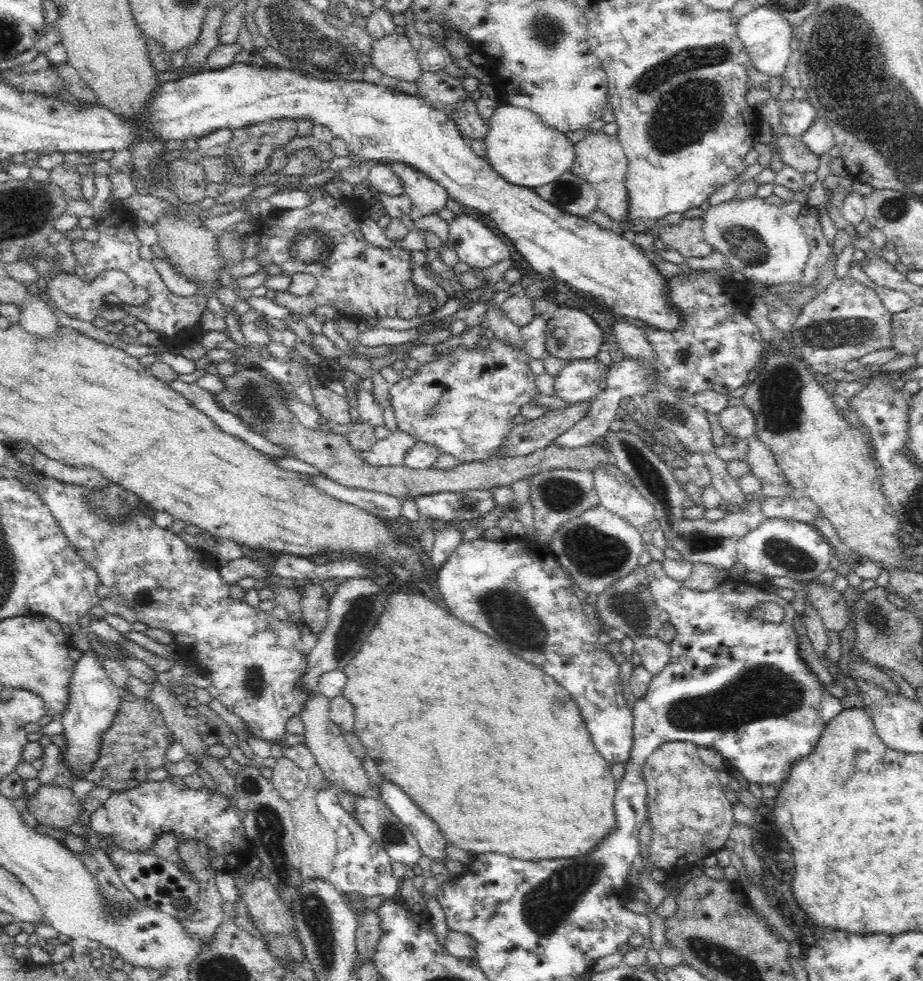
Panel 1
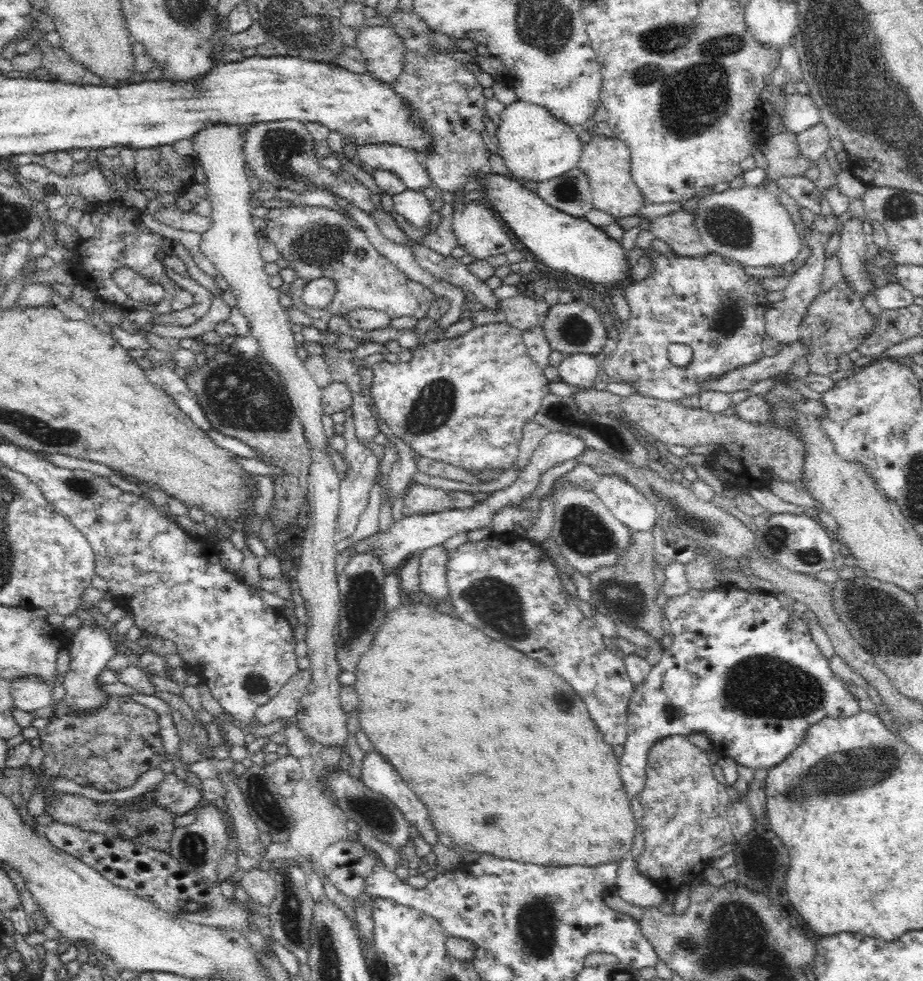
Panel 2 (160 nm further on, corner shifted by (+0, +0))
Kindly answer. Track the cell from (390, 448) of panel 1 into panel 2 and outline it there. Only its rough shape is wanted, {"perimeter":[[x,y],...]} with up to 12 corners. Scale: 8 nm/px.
{"perimeter":[[343,425],[347,477],[340,483],[338,539],[352,536],[381,461]]}

